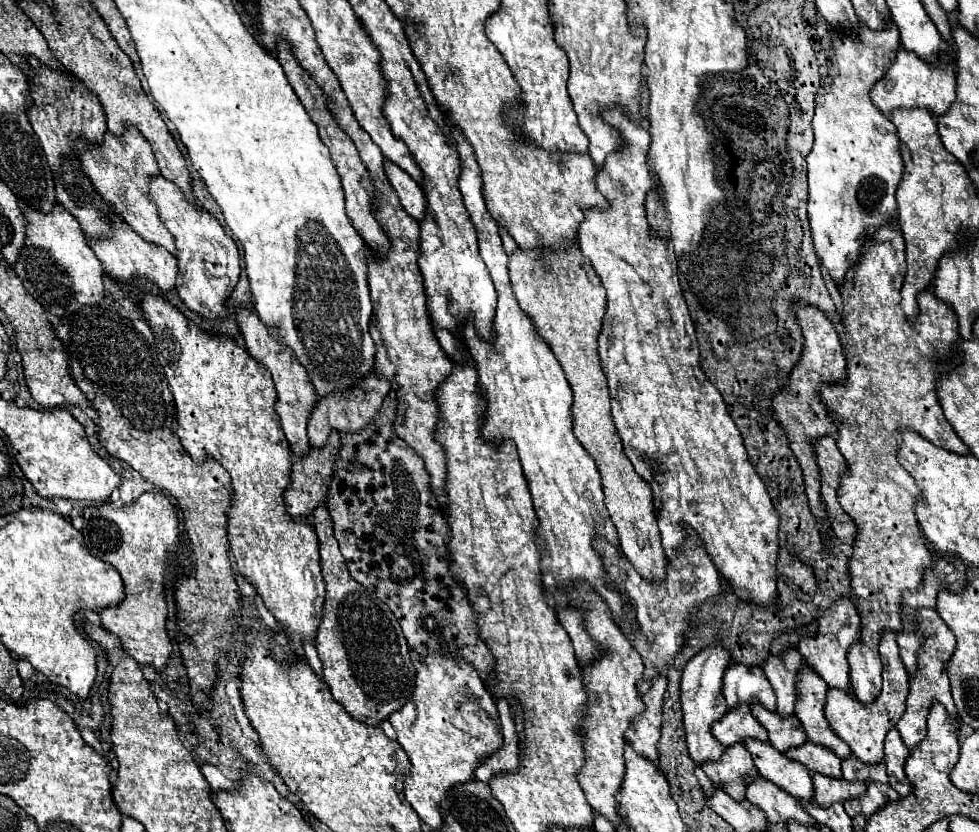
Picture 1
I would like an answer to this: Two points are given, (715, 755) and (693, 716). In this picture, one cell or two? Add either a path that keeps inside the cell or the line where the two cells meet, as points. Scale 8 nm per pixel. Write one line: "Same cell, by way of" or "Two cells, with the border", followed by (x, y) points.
Same cell, by way of (716, 750), (705, 738)

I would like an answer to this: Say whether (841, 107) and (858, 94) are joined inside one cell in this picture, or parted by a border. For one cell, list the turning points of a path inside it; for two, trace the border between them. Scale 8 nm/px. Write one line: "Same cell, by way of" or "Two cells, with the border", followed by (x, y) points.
Same cell, by way of (851, 104)

